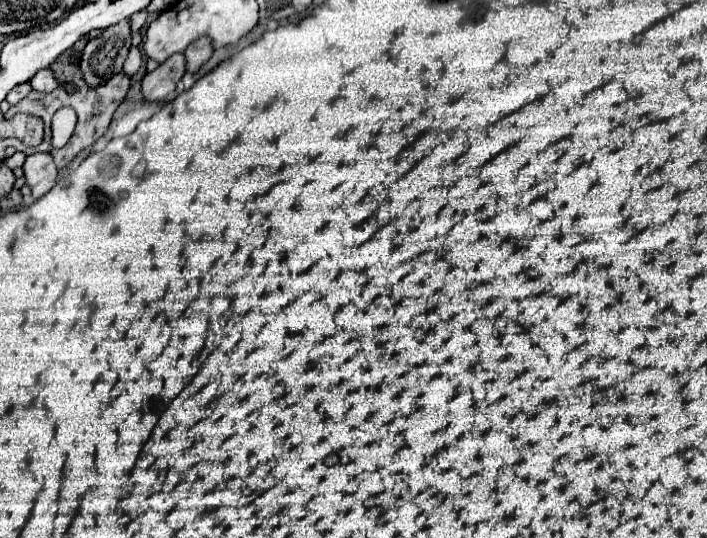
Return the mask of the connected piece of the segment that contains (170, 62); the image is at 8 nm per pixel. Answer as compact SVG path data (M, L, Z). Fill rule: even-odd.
M173 54L157 70L149 72L143 78L141 92L151 102L163 102L167 94L175 90L175 84L183 78L183 74L185 74L185 56Z

